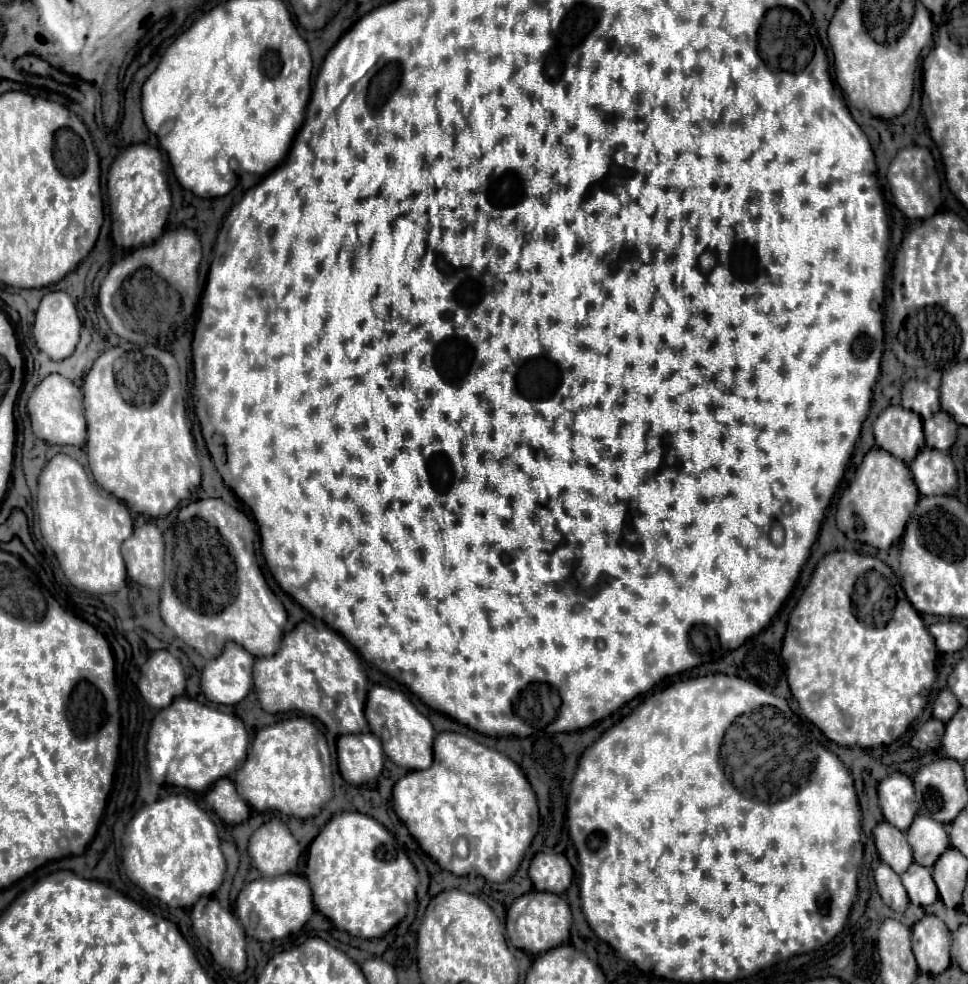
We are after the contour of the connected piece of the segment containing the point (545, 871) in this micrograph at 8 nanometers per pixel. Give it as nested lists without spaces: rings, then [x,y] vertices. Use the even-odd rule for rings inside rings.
[[[537,853],[529,867],[529,877],[537,891],[563,895],[573,881],[573,867],[565,855]]]

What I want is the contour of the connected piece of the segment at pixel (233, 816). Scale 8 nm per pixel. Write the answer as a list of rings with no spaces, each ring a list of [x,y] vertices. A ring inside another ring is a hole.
[[[219,779],[205,795],[205,801],[229,825],[243,823],[251,815],[251,807],[237,795],[235,785],[229,779]]]

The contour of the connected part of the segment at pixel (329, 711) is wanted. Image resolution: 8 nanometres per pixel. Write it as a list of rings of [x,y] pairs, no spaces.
[[[299,623],[283,636],[281,649],[273,657],[259,657],[255,661],[253,681],[259,703],[267,713],[303,711],[325,723],[325,727],[335,735],[367,731],[367,721],[363,715],[363,705],[367,697],[367,677],[361,671],[361,657],[357,657],[357,651],[333,629],[317,629],[309,623]]]

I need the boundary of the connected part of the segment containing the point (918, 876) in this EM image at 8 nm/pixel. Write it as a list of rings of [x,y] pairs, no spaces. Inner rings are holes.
[[[913,863],[901,875],[901,881],[903,881],[903,885],[907,889],[907,895],[909,895],[909,901],[913,905],[927,907],[927,905],[933,905],[939,899],[937,897],[937,887],[935,887],[935,881],[931,877],[931,869],[929,867]]]

